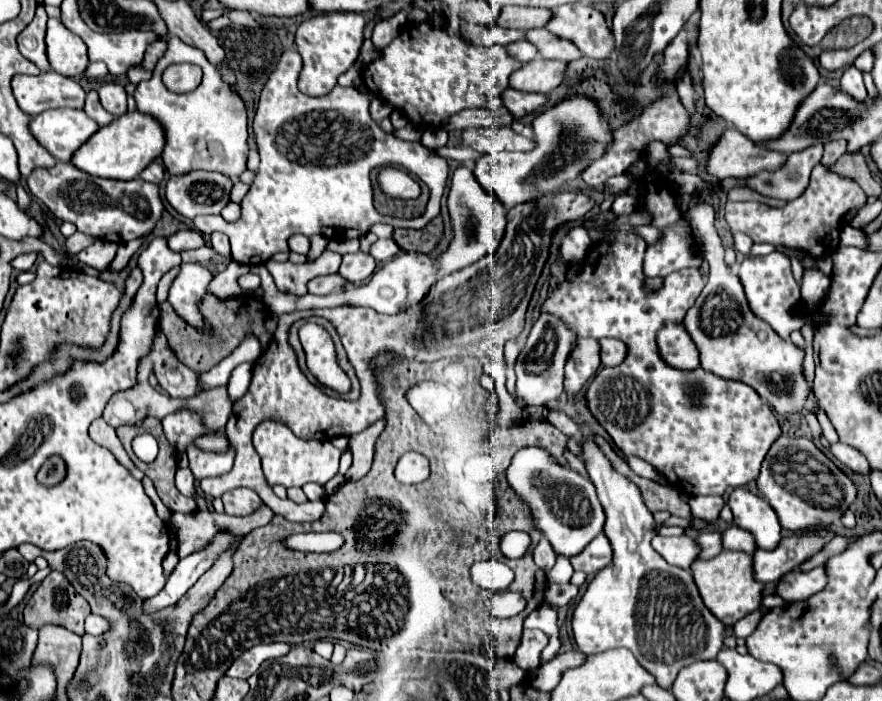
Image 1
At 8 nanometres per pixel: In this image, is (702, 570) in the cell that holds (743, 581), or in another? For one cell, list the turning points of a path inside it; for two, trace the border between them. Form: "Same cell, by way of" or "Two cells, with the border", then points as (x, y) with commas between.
Same cell, by way of (739, 584)

